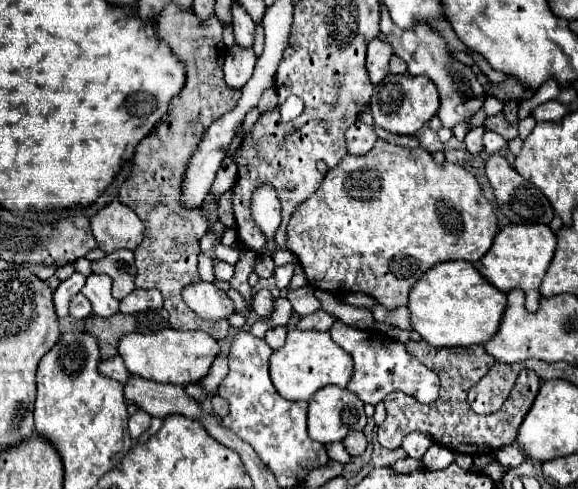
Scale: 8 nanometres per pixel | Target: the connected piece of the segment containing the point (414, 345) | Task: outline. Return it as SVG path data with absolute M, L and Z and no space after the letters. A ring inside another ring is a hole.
M409 340L405 346L407 346L407 352L413 354L421 364L425 364L427 368L439 374L441 392L439 392L439 398L431 404L415 402L415 398L407 398L407 394L399 394L399 392L389 394L383 400L387 408L387 418L377 432L377 440L383 448L397 450L401 448L401 442L405 436L409 436L411 432L423 432L423 434L429 434L433 442L447 446L457 454L469 454L475 458L483 454L493 454L501 446L511 444L515 440L515 432L521 426L525 414L529 412L541 386L541 380L533 370L521 370L519 380L515 382L501 410L489 416L481 416L481 414L475 414L471 406L467 406L467 390L479 378L483 378L483 374L493 366L493 358L487 354L483 346L475 346L475 350L435 350L427 346L427 342L423 340L419 342Z

